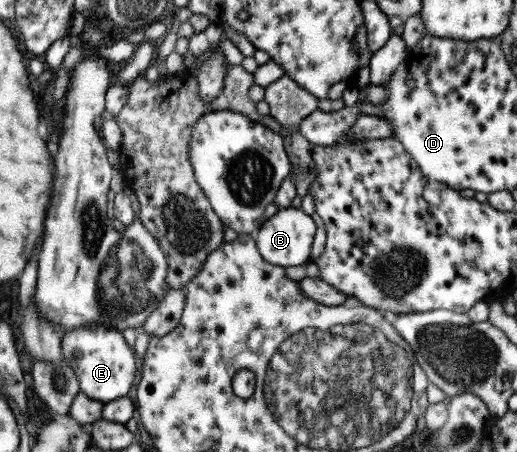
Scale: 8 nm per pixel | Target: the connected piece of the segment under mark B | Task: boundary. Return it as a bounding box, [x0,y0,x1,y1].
[253,205,315,267]

